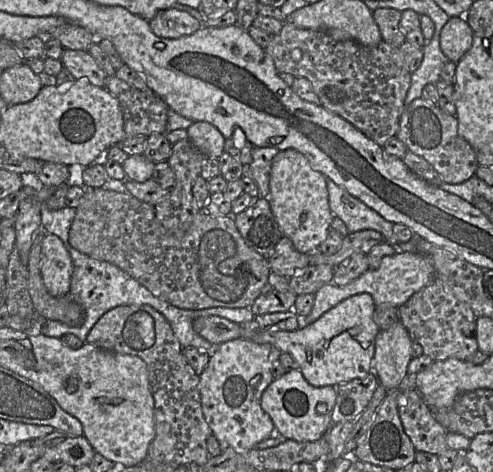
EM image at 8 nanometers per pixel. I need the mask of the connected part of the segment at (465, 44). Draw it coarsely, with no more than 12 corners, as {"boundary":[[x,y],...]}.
{"boundary":[[450,17],[440,48],[457,63],[470,50],[473,34],[465,19]]}

